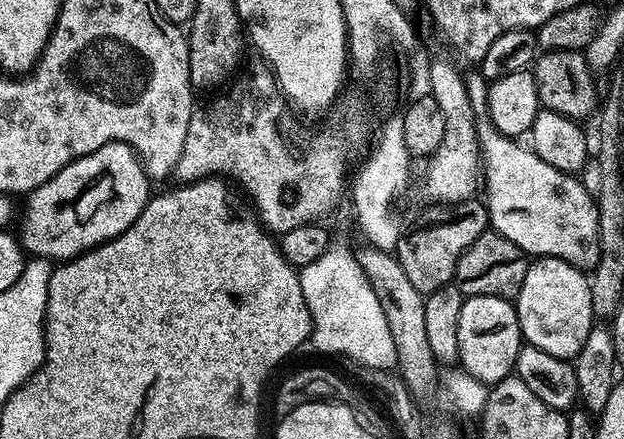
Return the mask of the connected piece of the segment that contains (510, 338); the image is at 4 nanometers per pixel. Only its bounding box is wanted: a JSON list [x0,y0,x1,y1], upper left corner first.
[458,295,523,385]

